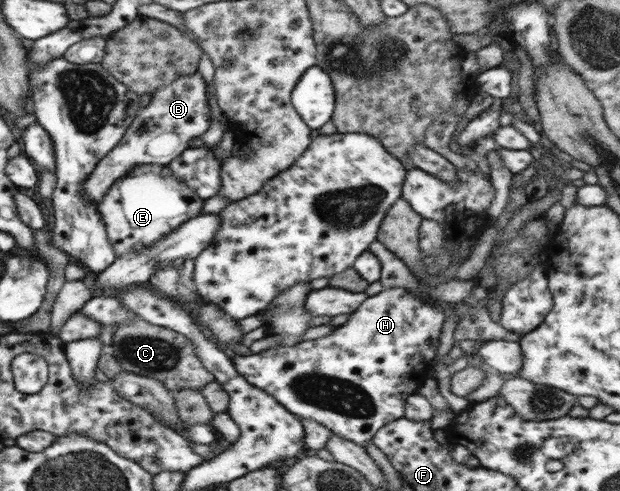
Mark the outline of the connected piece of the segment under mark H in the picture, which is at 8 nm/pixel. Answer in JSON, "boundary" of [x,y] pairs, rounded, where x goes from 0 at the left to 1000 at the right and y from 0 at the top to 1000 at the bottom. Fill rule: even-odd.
{"boundary":[[[648,587],[619,589],[615,597],[603,603],[592,605],[563,644],[563,650],[548,666],[539,666],[532,680],[511,688],[511,692],[492,692],[492,697],[481,697],[473,705],[453,703],[432,713],[424,713],[418,721],[405,721],[403,725],[385,725],[373,731],[382,758],[392,766],[405,784],[426,794],[440,804],[444,815],[455,823],[469,843],[492,853],[502,853],[508,859],[523,864],[534,880],[565,896],[568,902],[579,904],[589,910],[589,904],[600,900],[602,886],[623,864],[631,857],[650,851],[650,837],[653,835],[653,817],[661,802],[674,798],[676,788],[682,786],[682,778],[692,766],[692,752],[695,749],[695,735],[702,729],[706,707],[710,705],[711,668],[718,660],[723,637],[719,637],[723,621],[713,617],[711,621],[698,621],[685,609],[668,599],[660,597],[658,591]]]}

